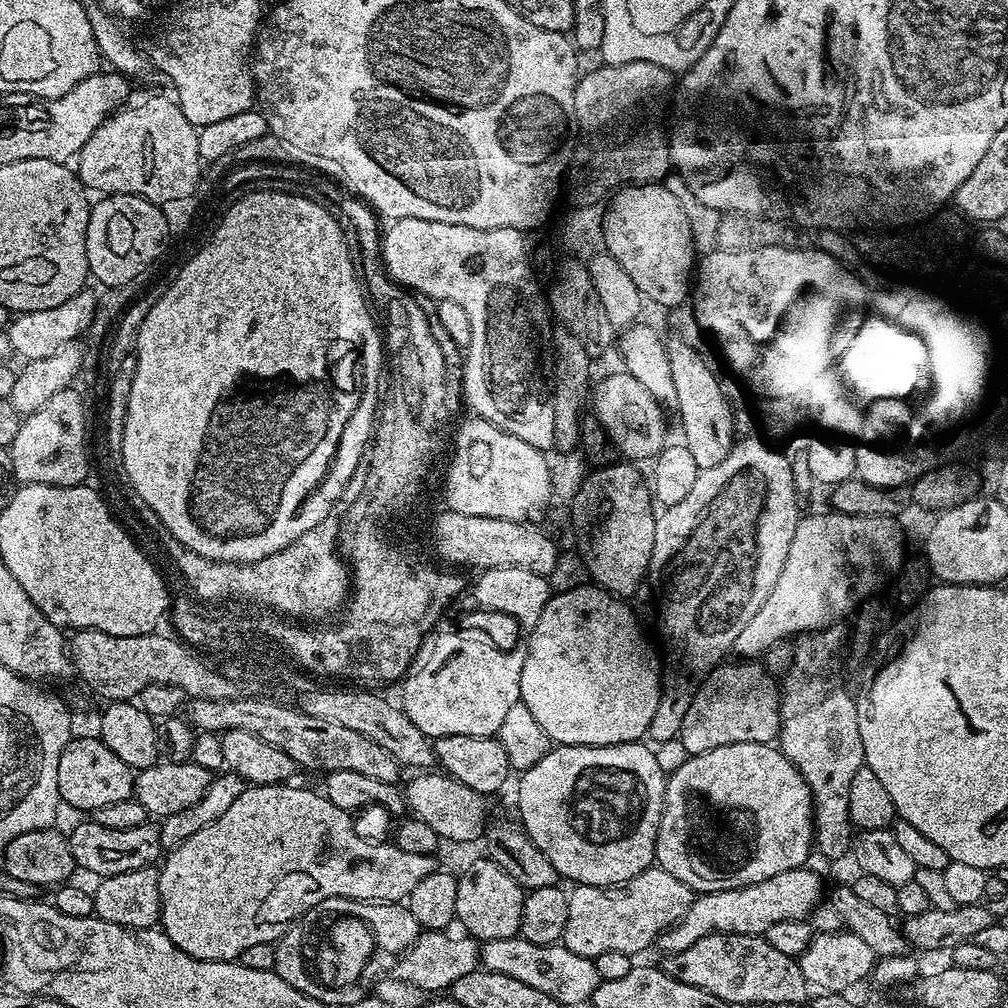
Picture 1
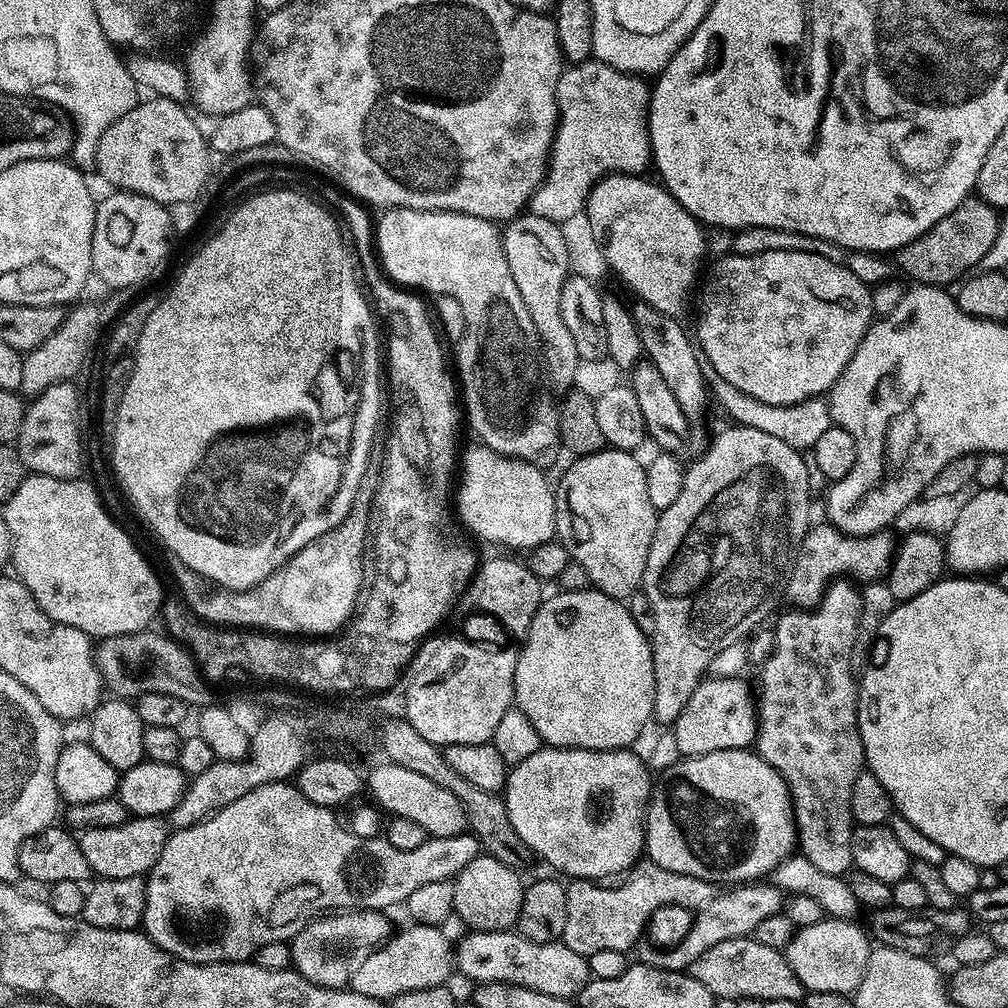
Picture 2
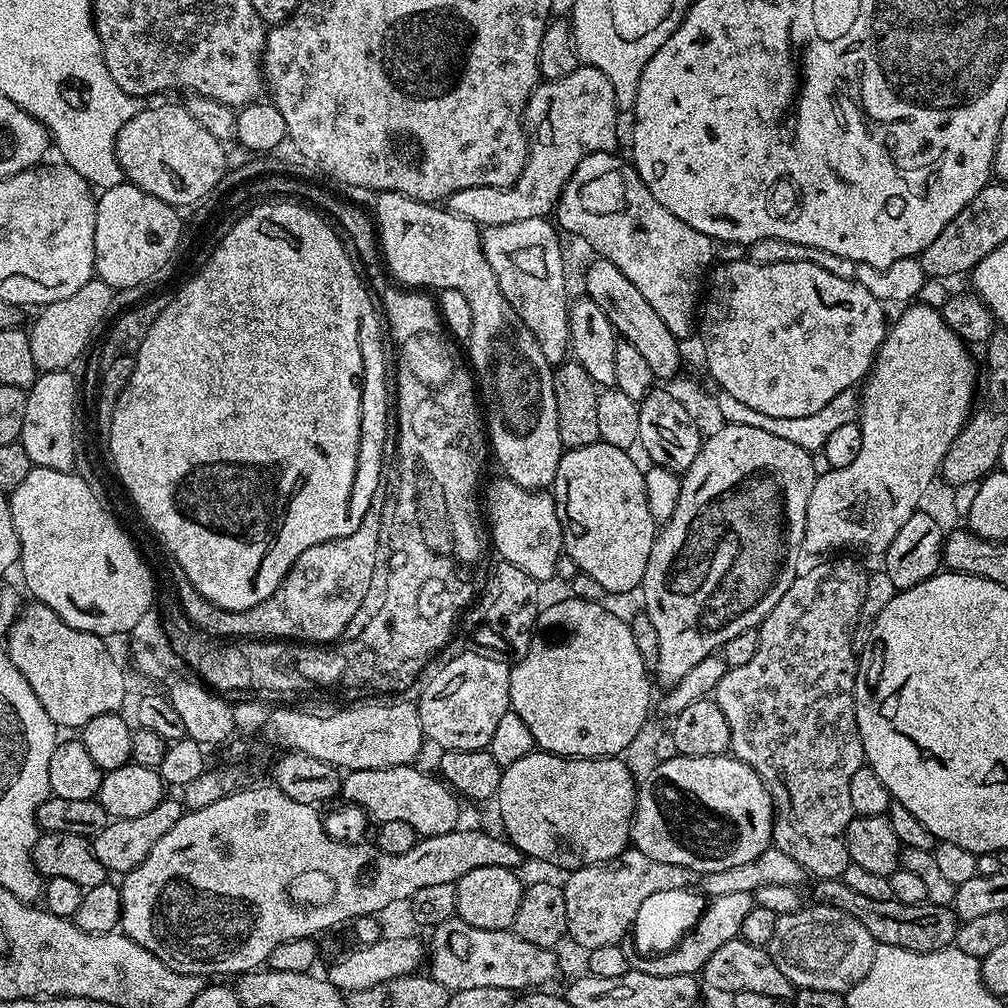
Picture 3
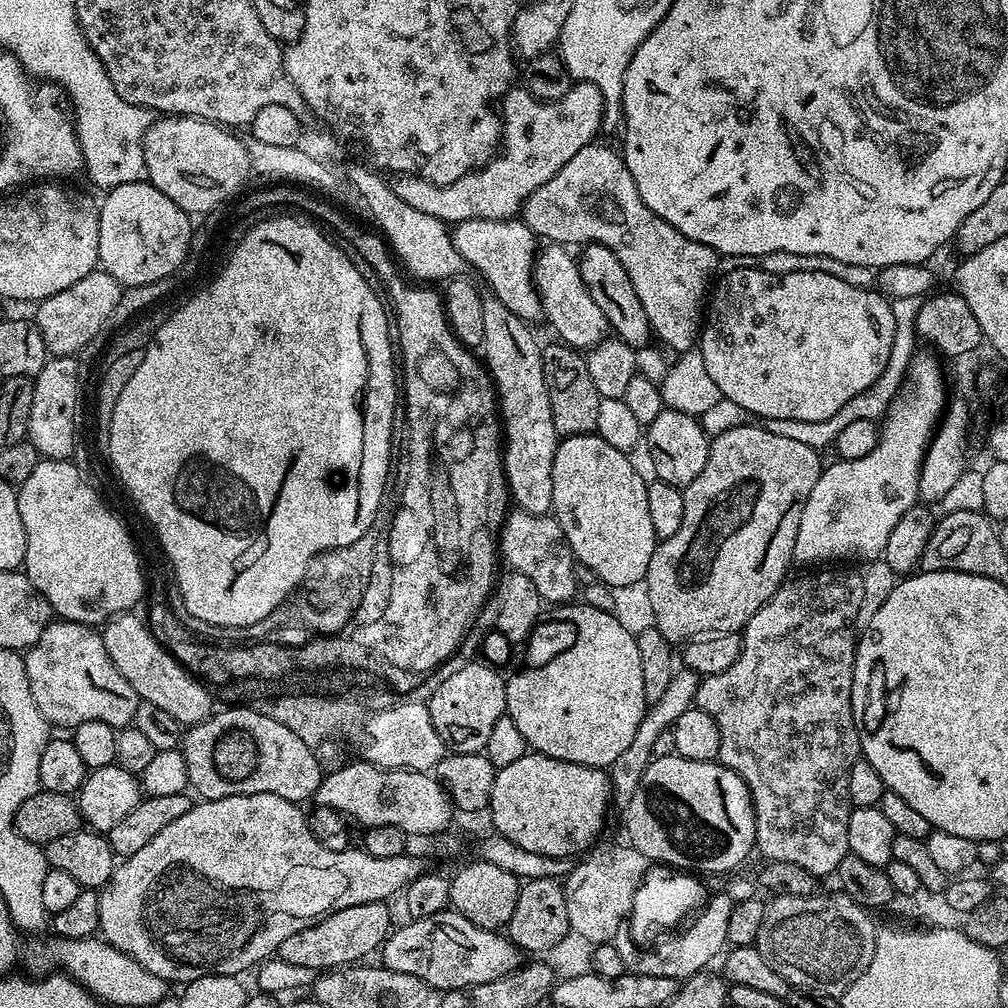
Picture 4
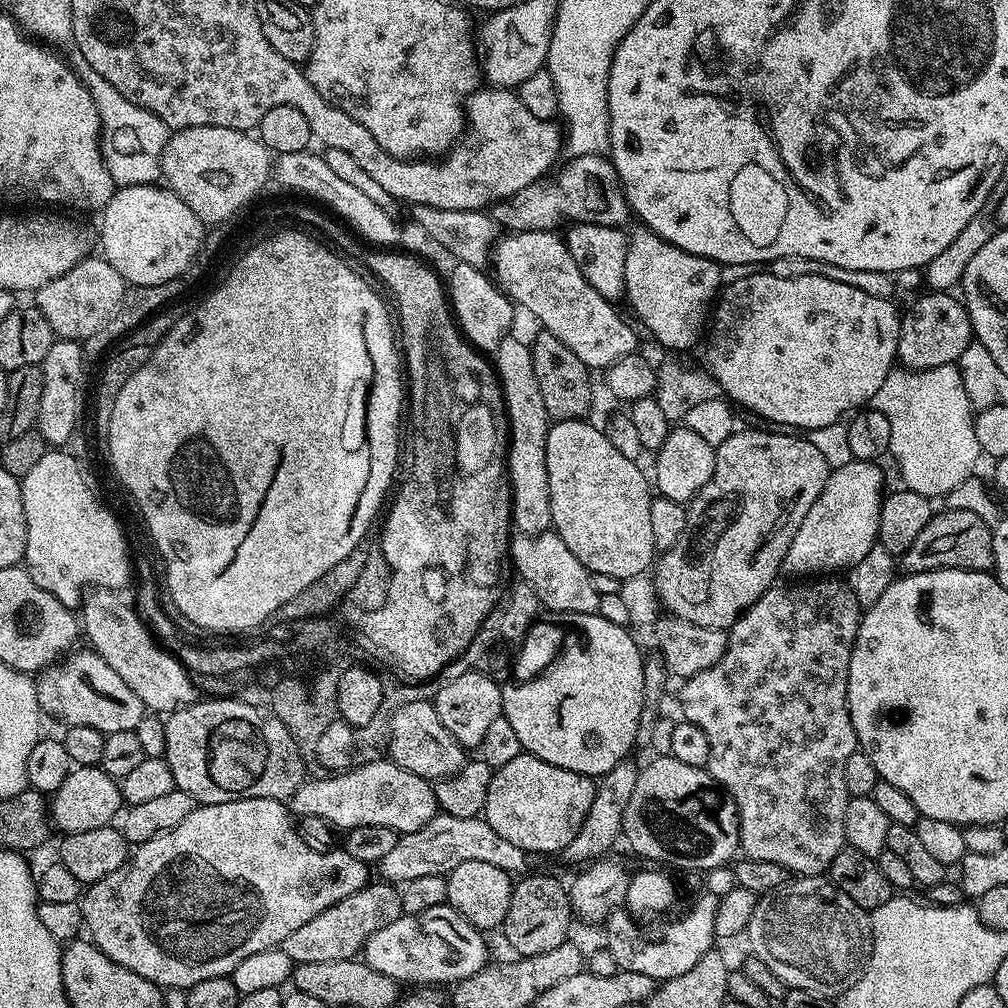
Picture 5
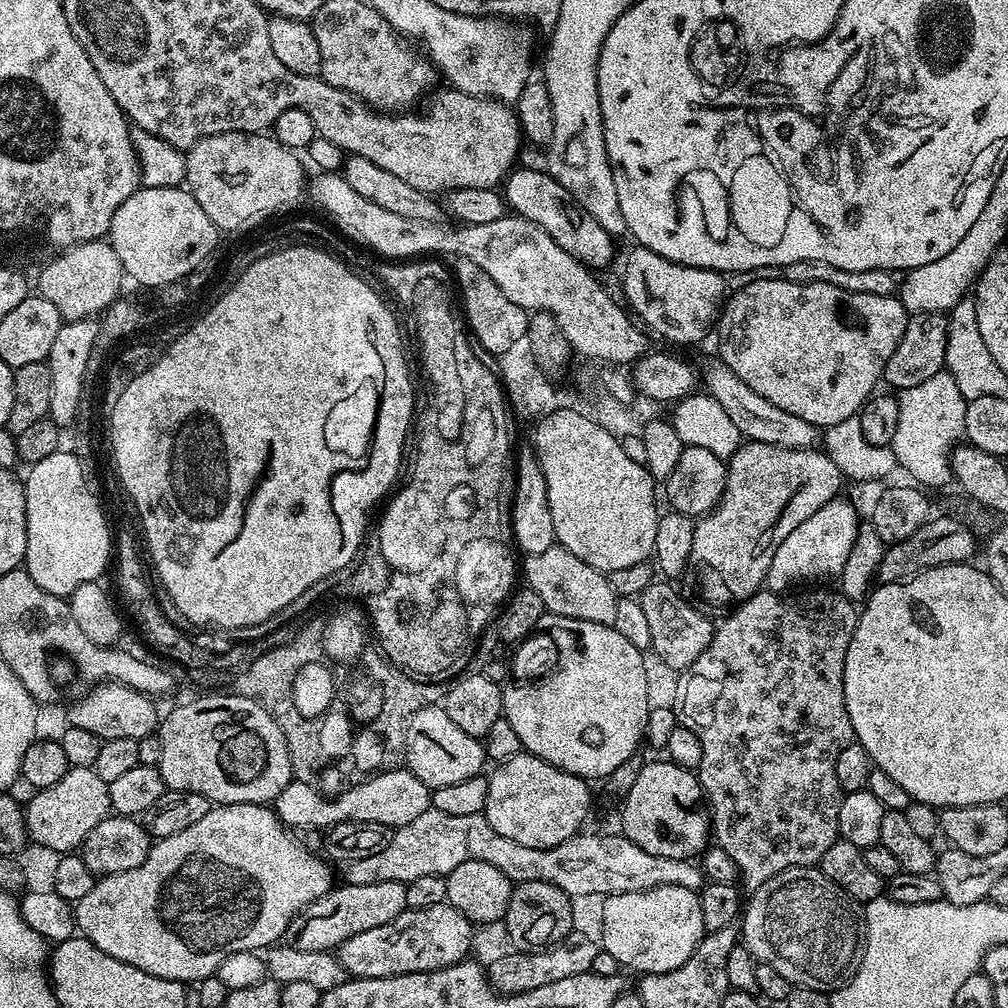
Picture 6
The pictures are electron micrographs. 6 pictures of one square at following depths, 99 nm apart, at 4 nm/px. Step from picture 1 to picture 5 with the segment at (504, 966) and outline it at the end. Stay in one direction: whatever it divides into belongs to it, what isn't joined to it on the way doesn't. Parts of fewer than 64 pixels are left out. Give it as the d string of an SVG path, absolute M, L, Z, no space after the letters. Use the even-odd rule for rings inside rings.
M447 904L434 906L434 910L422 910L422 914L402 915L398 922L374 930L364 944L362 959L374 970L394 978L401 986L455 986L461 980L478 974L489 963L485 933L475 928L462 914Z

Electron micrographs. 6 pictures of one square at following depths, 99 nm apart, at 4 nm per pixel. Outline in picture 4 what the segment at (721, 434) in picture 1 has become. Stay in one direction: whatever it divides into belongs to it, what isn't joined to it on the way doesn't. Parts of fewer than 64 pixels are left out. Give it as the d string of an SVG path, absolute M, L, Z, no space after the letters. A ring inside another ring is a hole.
M601 244L583 245L584 252L578 256L578 263L582 281L594 298L594 303L605 315L609 329L614 333L615 339L626 342L635 349L643 348L653 339L650 318L646 318L646 310L642 310L642 301L634 291L634 282L630 282L630 274L618 262L614 250L610 250ZM616 331L616 332L615 332Z

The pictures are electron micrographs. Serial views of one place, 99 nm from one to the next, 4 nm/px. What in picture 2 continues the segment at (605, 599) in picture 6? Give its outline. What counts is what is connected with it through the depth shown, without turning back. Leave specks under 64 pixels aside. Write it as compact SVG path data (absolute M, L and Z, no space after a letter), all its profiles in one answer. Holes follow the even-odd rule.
M476 442L465 452L463 449L458 460L458 487L454 492L454 512L459 523L477 541L501 544L504 550L535 550L552 542L556 534L556 493L540 472L543 471L537 465L503 456L483 442Z

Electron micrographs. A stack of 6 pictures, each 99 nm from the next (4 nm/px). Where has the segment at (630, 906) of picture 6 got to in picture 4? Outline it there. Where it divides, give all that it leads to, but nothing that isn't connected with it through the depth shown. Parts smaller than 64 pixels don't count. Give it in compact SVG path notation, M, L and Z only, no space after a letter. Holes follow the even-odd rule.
M720 890L717 896L709 895L706 903L699 909L698 915L695 917L697 920L681 936L676 936L673 940L664 940L660 945L657 943L651 950L645 950L637 945L632 940L629 929L624 926L620 927L614 943L618 948L618 953L622 956L622 961L625 962L627 971L634 976L650 974L654 978L674 978L678 982L687 980L695 972L705 971L711 965L708 963L716 955L719 957L728 944L726 926L730 922L730 910L733 903L727 891Z

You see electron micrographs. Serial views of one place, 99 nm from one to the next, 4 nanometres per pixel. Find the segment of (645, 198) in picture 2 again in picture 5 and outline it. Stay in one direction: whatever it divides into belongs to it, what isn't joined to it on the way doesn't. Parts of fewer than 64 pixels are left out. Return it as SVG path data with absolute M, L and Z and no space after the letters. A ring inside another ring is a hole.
M607 155L573 156L569 164L555 173L553 178L535 180L530 186L495 201L489 215L495 223L509 233L522 231L548 231L558 229L563 220L578 224L597 224L598 226L627 225L630 220L628 199L616 173L616 167ZM647 230L639 231L628 236L624 263L624 295L627 303L632 303L637 318L652 331L653 338L662 347L692 348L699 340L701 343L710 316L710 305L721 291L721 265L710 258L690 254L666 242L658 234Z

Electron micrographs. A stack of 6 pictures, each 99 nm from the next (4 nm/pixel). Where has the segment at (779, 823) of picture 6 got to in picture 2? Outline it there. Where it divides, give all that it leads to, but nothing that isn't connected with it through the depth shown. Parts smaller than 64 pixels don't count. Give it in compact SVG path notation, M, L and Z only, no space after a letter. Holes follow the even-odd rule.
M837 578L828 585L824 592L824 597L816 604L815 608L793 607L792 612L781 611L780 621L774 624L774 650L770 658L766 658L764 664L759 665L760 672L760 697L754 700L754 715L756 717L756 739L754 741L754 751L757 756L774 766L778 774L786 782L789 794L792 795L792 813L796 819L796 839L798 841L799 855L804 856L818 870L823 870L825 874L844 876L853 867L852 863L852 830L854 821L850 810L850 790L854 786L854 778L858 778L860 772L865 771L864 747L860 737L860 727L858 726L858 714L856 713L856 698L858 695L858 680L852 677L852 647L856 644L856 632L860 628L860 613L864 611L860 601L860 588L851 579Z

